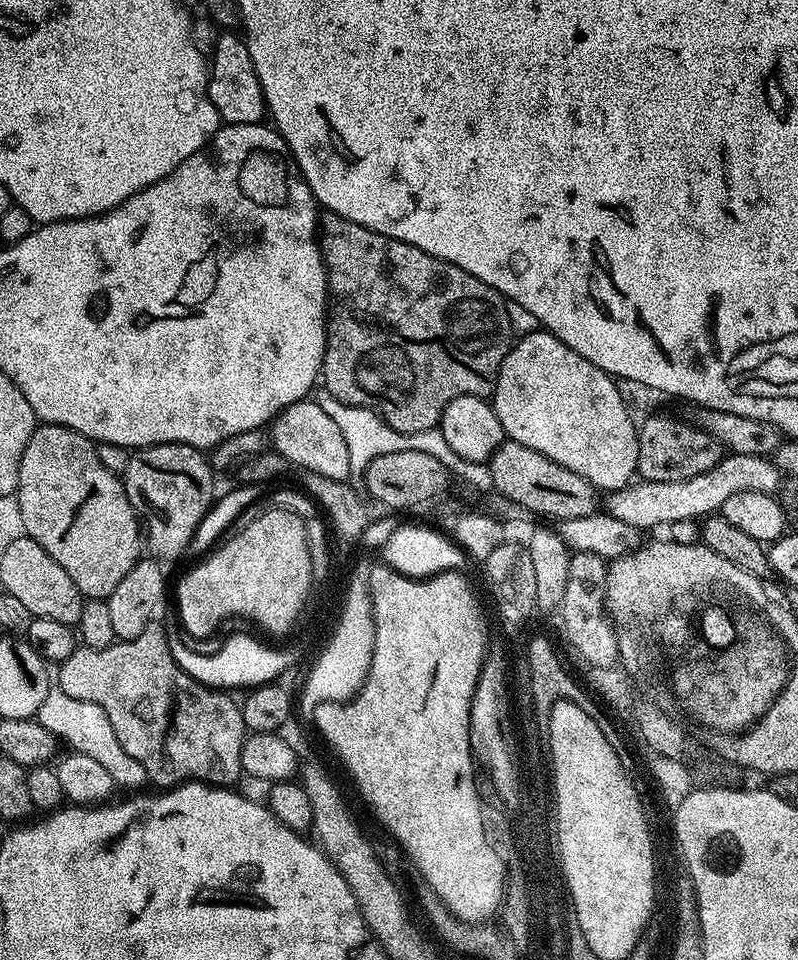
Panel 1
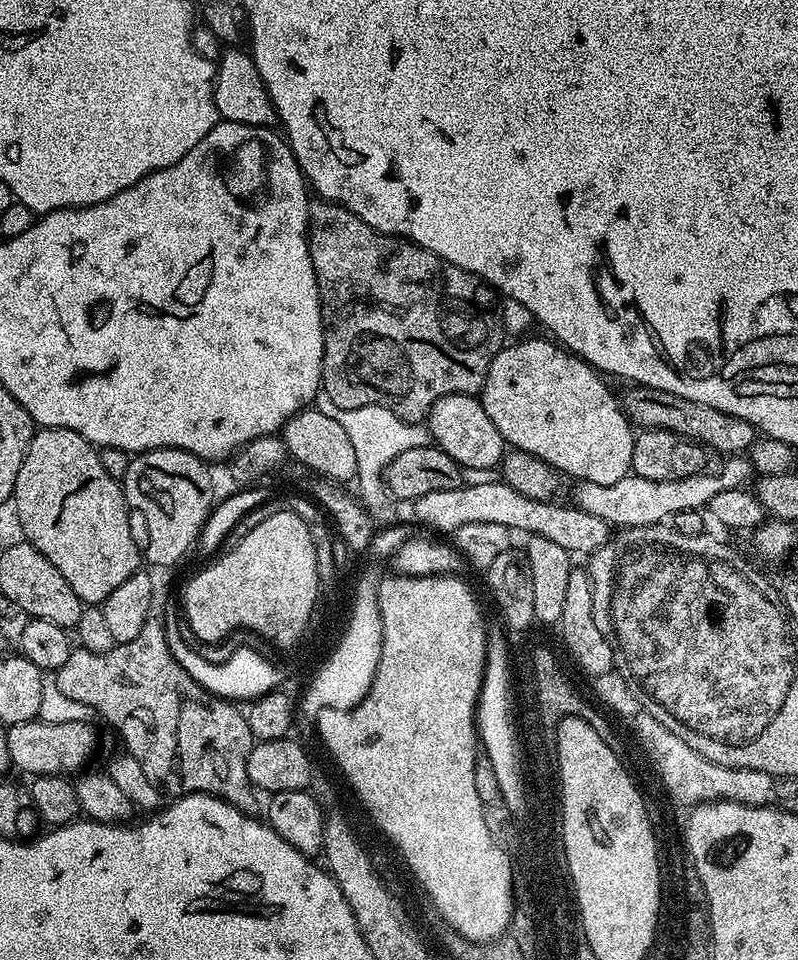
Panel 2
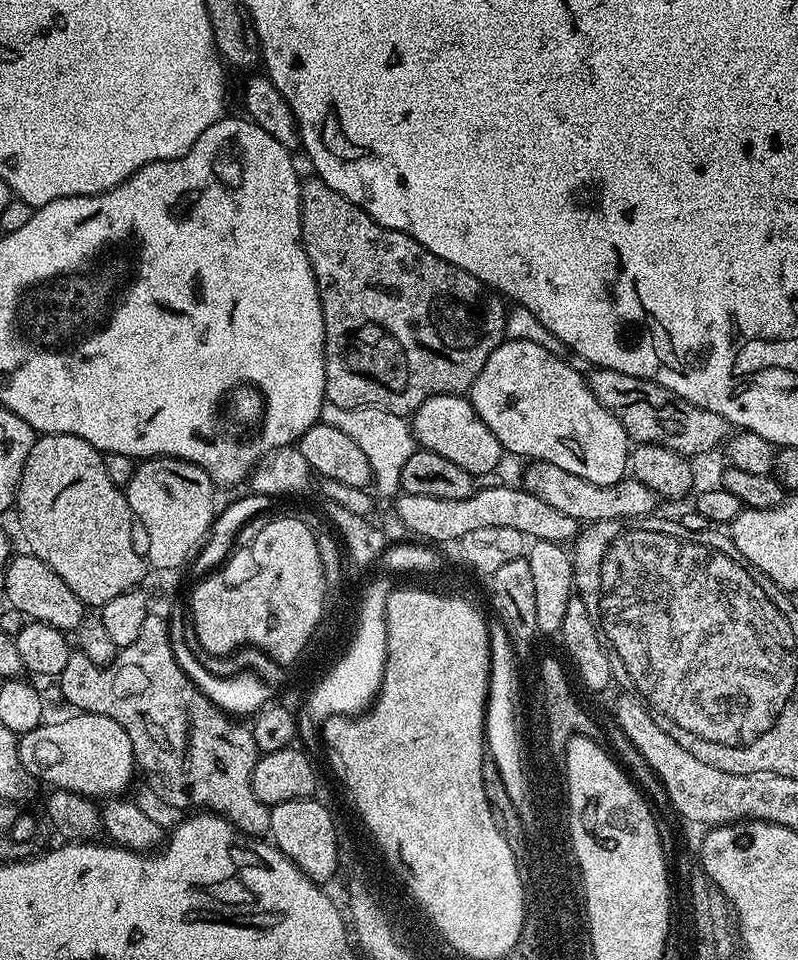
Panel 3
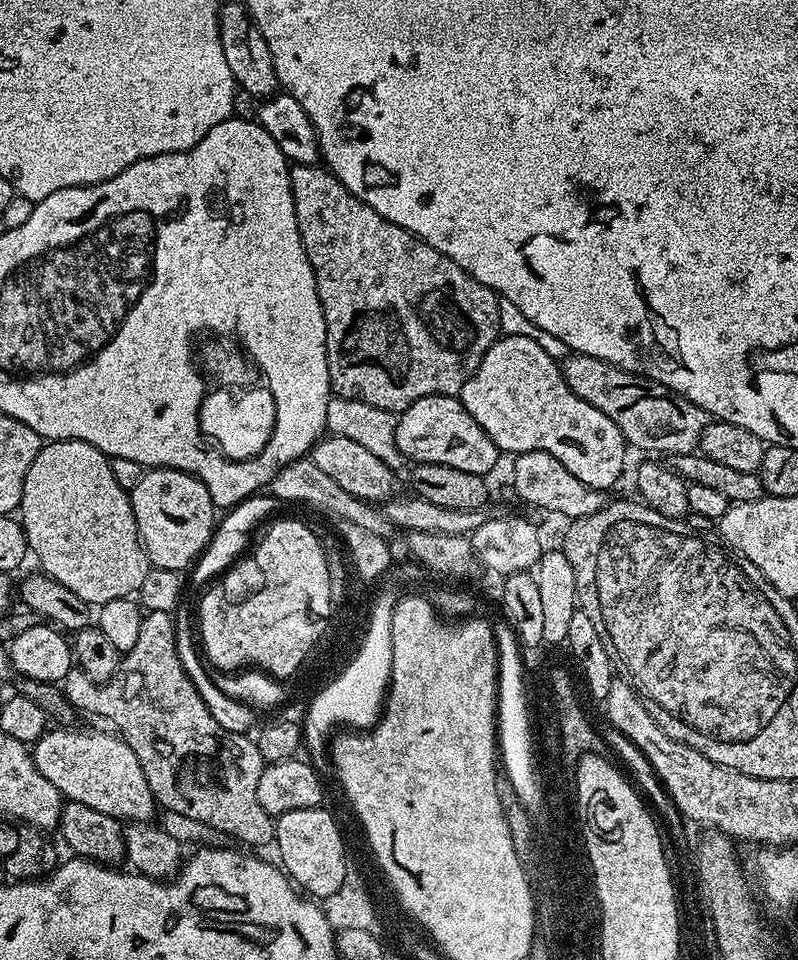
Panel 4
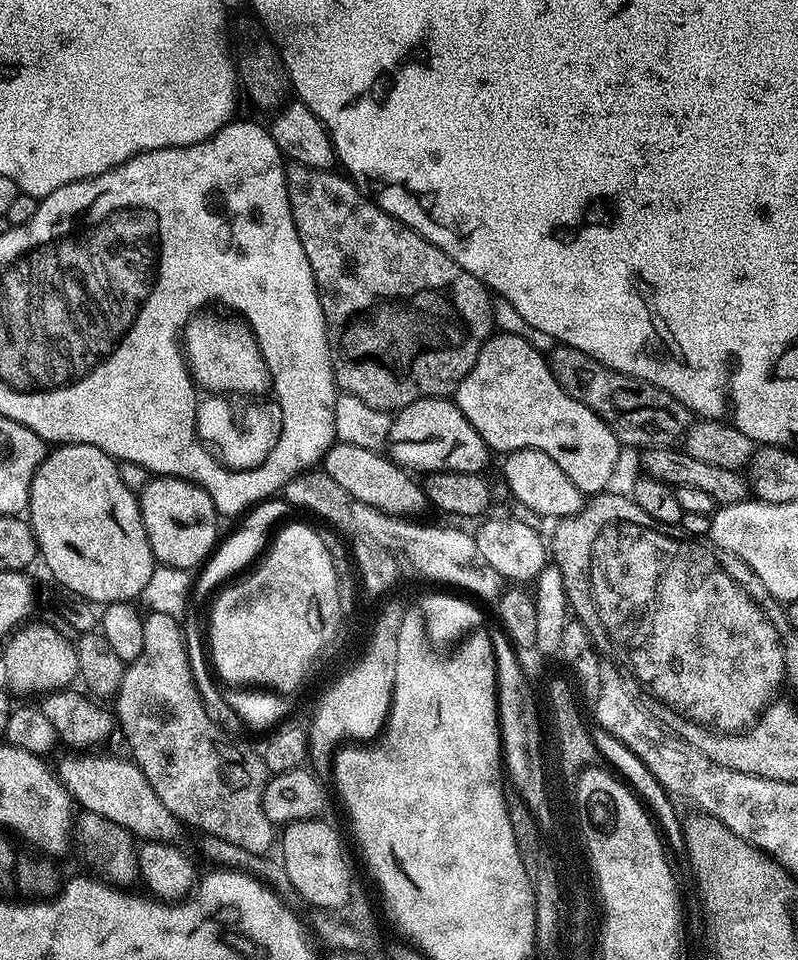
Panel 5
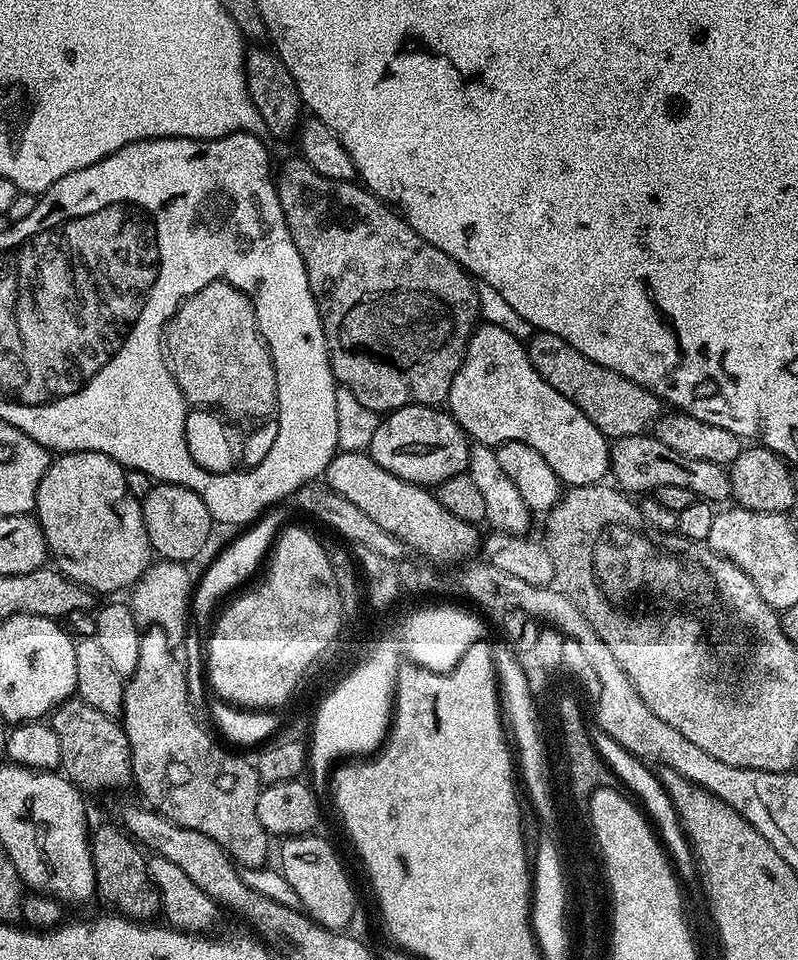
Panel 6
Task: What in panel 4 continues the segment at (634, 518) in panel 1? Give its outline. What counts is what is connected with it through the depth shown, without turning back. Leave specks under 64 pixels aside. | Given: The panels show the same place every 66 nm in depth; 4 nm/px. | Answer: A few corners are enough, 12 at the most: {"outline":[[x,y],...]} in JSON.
{"outline":[[521,452],[512,488],[569,521],[594,514],[605,493],[578,482],[558,458]]}

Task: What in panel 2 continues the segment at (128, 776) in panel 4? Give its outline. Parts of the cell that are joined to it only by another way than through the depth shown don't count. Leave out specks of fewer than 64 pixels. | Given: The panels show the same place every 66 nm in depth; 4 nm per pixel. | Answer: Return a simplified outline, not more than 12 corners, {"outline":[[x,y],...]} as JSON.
{"outline":[[88,722],[9,724],[8,758],[33,777],[83,769]]}

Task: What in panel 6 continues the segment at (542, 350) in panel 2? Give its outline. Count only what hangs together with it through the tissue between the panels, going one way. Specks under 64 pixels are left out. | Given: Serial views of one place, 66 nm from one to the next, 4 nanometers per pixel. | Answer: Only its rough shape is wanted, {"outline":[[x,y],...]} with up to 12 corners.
{"outline":[[481,323],[446,408],[465,436],[526,442],[565,485],[609,475],[610,441]]}

